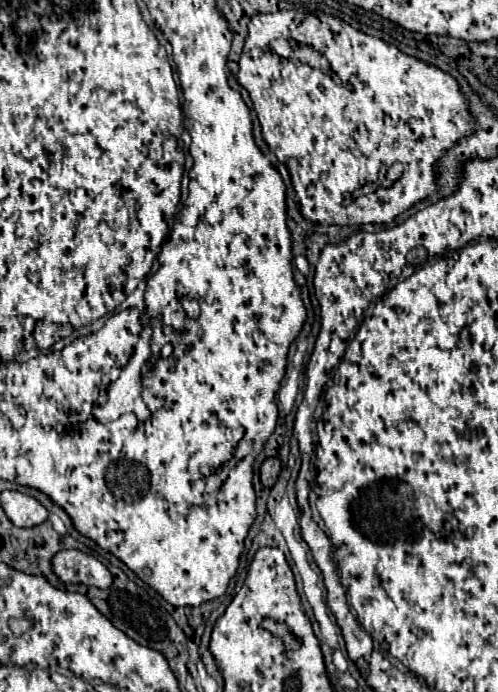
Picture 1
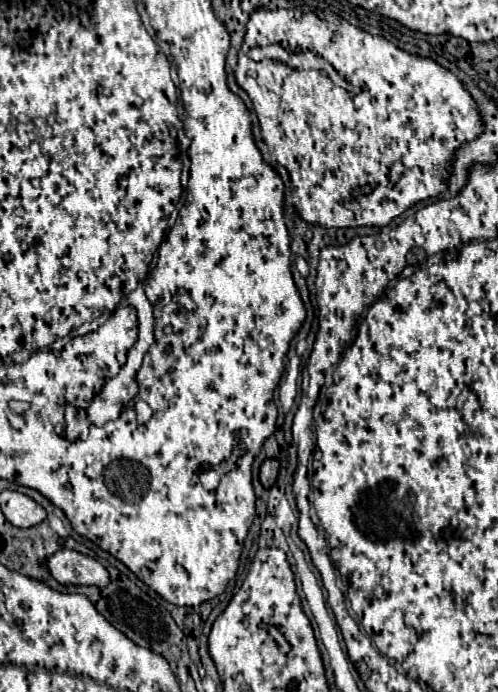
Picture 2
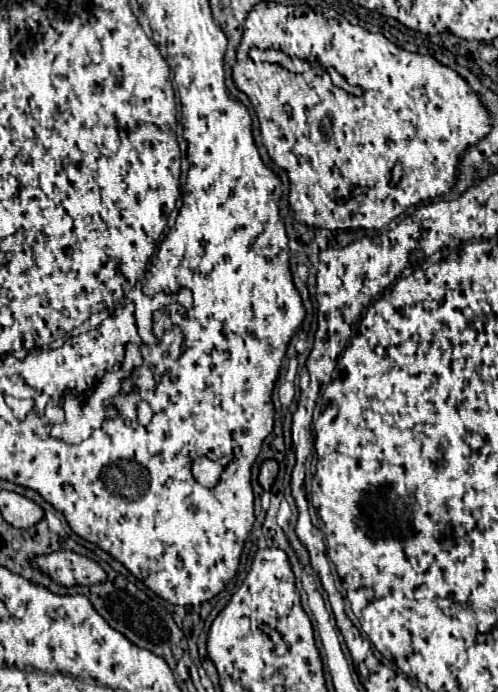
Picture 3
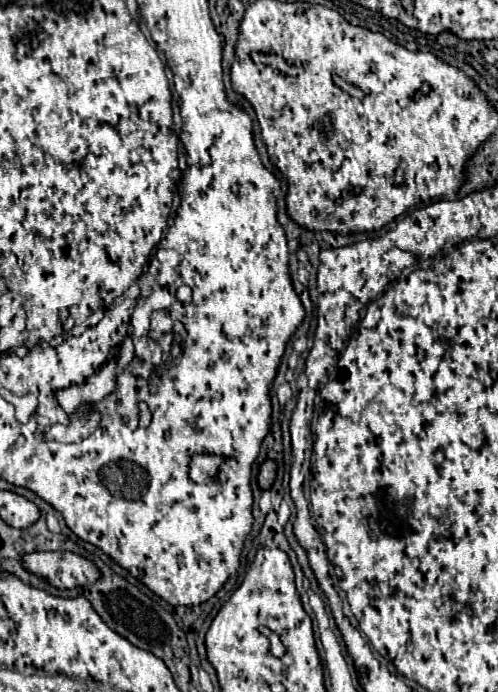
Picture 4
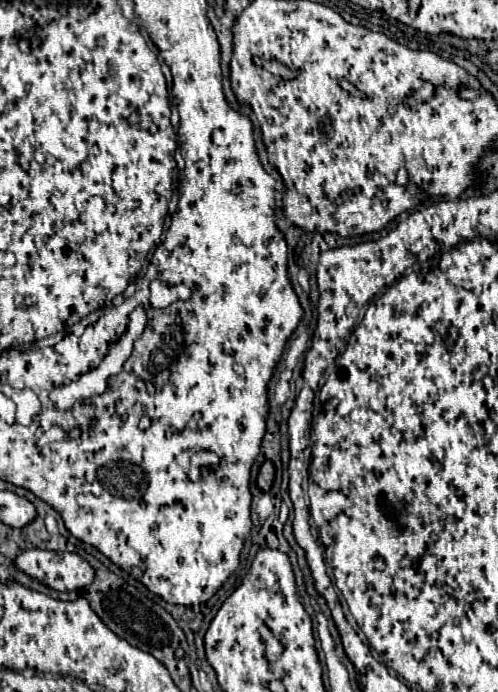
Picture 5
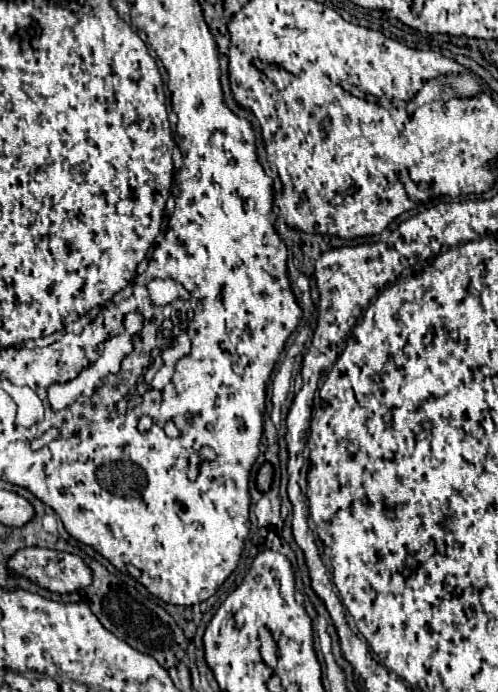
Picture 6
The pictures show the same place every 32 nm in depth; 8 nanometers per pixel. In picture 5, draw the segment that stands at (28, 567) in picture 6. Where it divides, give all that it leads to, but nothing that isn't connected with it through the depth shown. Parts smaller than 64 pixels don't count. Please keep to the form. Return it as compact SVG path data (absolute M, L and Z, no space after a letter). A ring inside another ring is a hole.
M28 550L16 558L16 566L28 576L36 576L40 582L54 590L78 590L92 584L96 572L94 568L72 552L52 552L52 550Z

